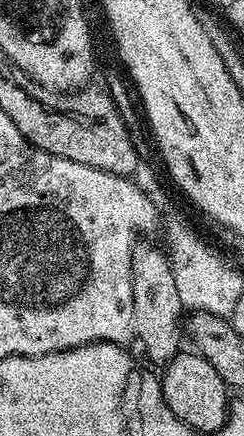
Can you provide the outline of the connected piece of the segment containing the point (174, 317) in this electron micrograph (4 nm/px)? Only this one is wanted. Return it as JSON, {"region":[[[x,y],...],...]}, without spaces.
{"region":[[[145,241],[133,249],[131,265],[131,293],[133,294],[133,330],[136,342],[145,346],[145,355],[153,363],[164,365],[171,362],[182,350],[183,306],[175,287],[175,273],[169,256],[160,247],[152,247]]]}

